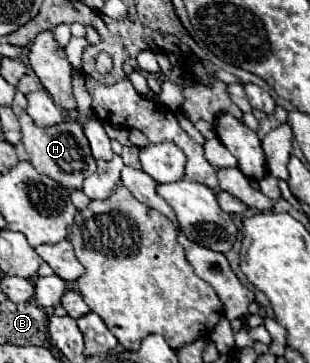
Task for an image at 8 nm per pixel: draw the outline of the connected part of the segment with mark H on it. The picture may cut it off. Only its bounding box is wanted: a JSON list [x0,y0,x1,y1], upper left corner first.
[20,69,94,189]

